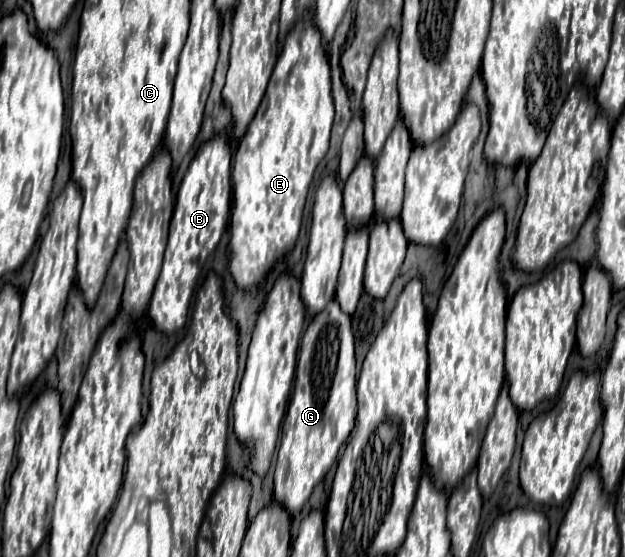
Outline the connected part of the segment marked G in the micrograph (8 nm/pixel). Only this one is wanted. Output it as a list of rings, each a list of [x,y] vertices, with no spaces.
[[[336,301],[312,319],[300,339],[300,353],[296,365],[296,379],[292,397],[288,403],[286,417],[282,421],[278,461],[274,471],[274,499],[286,507],[288,513],[298,513],[308,501],[312,487],[322,481],[332,463],[336,461],[338,449],[348,439],[356,417],[356,359],[354,359],[354,333],[350,315],[346,315]]]

